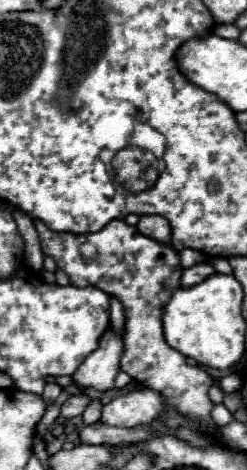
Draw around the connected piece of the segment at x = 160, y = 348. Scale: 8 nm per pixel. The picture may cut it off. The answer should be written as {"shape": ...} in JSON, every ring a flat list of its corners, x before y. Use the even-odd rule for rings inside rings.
{"shape":[[33,219,33,223,39,233,43,253,51,255,57,267,69,275,71,285,95,285,123,303,125,351,121,357,121,371,129,373,141,385,159,391,169,407,175,407,181,411,181,415,201,423,203,431,215,433,217,427,209,417,213,403,207,395,209,387,213,385,211,375,201,367,189,367,185,357,179,351,171,349,163,337,161,307,169,301,173,291,181,287,179,281,183,275,183,267,179,261,179,253,175,253,175,249,165,243,141,235,123,219,115,219,101,231,91,235,57,233,39,219]]}

